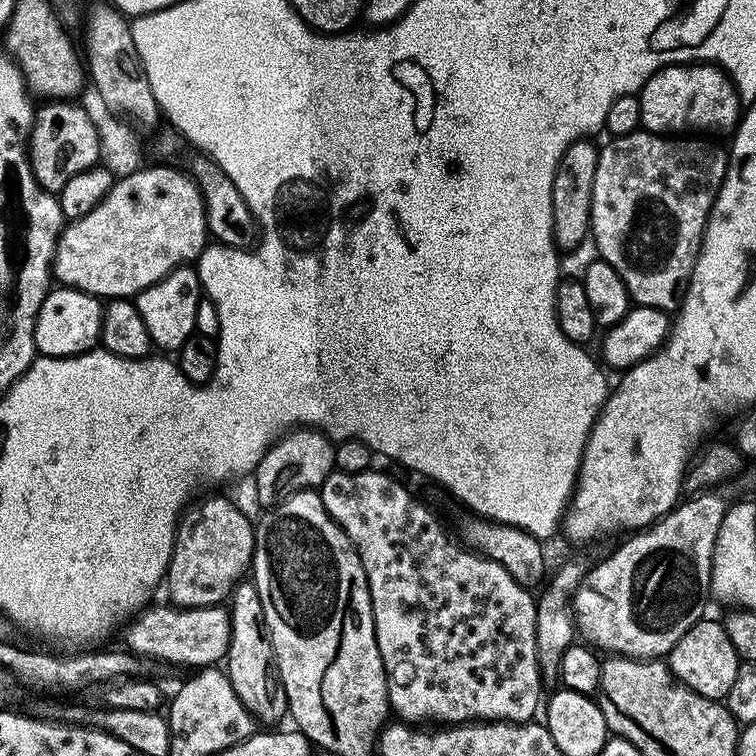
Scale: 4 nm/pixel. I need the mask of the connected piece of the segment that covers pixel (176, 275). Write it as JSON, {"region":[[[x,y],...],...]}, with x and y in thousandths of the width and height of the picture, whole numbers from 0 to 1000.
{"region":[[[258,353],[231,354],[214,373],[198,378],[193,385],[179,393],[183,415],[193,425],[193,437],[198,437],[198,447],[213,467],[237,467],[241,458],[257,443],[261,443],[262,405],[271,396],[272,388],[265,376],[265,362]]]}

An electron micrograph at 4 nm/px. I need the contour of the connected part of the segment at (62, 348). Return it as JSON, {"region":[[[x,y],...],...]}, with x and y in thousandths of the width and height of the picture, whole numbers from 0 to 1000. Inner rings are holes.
{"region":[[[79,378],[65,386],[48,422],[45,452],[49,467],[53,471],[81,476],[128,464],[135,442],[138,409],[139,403],[128,393],[104,386],[102,381]]]}

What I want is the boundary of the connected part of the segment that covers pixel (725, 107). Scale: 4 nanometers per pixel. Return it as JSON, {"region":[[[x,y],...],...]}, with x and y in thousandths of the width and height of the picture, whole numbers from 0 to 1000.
{"region":[[[896,85],[866,95],[844,126],[819,131],[807,143],[800,171],[808,181],[817,183],[848,173],[849,165],[866,180],[894,183],[901,177],[937,177],[931,175],[972,176],[981,157],[981,134],[968,111],[968,102],[944,85]]]}

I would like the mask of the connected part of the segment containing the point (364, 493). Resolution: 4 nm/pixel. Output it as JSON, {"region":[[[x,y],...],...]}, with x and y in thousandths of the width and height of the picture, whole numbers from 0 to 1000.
{"region":[[[493,622],[479,627],[458,627],[440,624],[426,647],[431,675],[450,693],[450,700],[460,708],[463,717],[471,724],[471,731],[479,738],[479,749],[489,770],[489,791],[495,802],[495,823],[500,860],[505,860],[505,876],[511,881],[513,898],[513,930],[517,940],[524,942],[530,954],[546,960],[565,959],[565,952],[578,952],[582,960],[607,960],[626,955],[665,955],[668,958],[701,958],[710,951],[709,940],[716,940],[714,914],[722,909],[714,893],[714,872],[712,870],[712,844],[709,824],[712,823],[712,794],[700,779],[690,774],[669,755],[663,746],[644,741],[635,731],[620,728],[607,713],[603,714],[587,700],[587,693],[560,667],[545,657],[540,646],[533,646],[524,635],[517,635],[508,624]]]}

